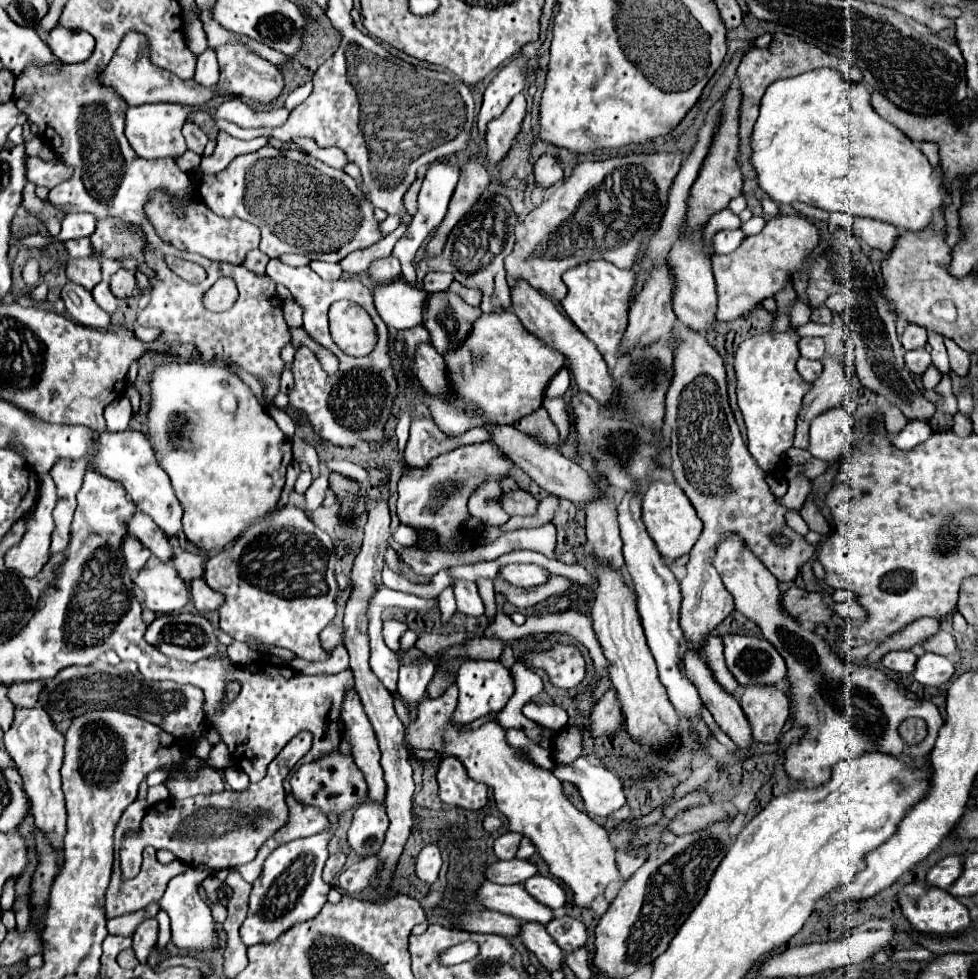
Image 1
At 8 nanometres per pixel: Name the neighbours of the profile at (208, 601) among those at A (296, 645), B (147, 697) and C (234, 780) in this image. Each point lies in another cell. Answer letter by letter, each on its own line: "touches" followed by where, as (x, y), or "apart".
A: touches (216, 591)
B: apart
C: apart

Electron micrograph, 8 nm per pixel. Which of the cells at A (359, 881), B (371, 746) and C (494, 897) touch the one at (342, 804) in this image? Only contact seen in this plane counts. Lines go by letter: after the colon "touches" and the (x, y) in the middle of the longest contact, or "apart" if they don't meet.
A: apart
B: touches (362, 775)
C: apart

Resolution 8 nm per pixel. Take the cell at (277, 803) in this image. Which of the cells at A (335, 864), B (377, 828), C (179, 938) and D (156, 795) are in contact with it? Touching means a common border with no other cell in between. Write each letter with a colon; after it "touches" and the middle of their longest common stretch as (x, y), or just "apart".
A: apart
B: apart
C: touches (202, 866)
D: touches (159, 801)

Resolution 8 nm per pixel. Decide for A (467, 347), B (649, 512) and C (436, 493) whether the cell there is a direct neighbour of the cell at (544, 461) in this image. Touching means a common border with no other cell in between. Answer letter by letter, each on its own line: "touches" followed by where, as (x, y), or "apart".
A: touches (497, 423)
B: apart
C: touches (503, 451)

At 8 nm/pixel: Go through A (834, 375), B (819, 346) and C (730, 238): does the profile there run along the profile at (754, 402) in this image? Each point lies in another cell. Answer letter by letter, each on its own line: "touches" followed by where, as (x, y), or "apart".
A: touches (797, 414)
B: touches (798, 347)
C: apart

